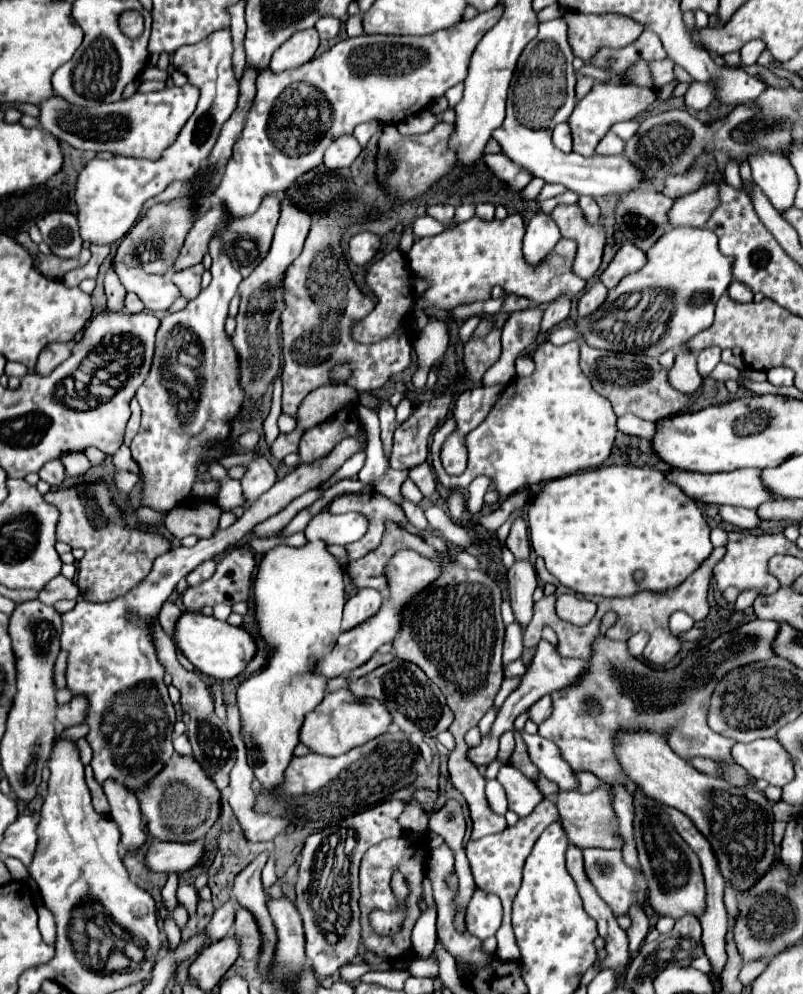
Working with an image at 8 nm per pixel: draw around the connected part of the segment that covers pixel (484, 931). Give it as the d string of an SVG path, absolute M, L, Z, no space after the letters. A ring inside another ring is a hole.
M474 887L472 899L466 907L466 929L478 939L494 937L502 923L502 905L500 899L492 893Z

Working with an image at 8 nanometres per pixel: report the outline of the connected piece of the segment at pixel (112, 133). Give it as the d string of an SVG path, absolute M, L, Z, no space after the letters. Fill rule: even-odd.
M192 85L166 87L156 93L134 93L130 99L122 99L92 109L80 109L68 105L60 97L48 99L40 105L40 123L56 139L84 151L110 151L124 157L160 159L162 153L178 139L180 129L190 119L198 103L198 89Z

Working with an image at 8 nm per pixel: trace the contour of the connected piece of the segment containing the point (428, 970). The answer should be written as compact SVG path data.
M416 959L408 965L408 971L412 977L430 977L430 975L438 975L438 963L430 961L430 959Z

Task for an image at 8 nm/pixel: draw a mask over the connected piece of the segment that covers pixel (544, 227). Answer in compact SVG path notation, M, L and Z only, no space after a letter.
M536 213L526 227L524 235L524 257L528 263L540 263L558 243L560 229L550 215Z

